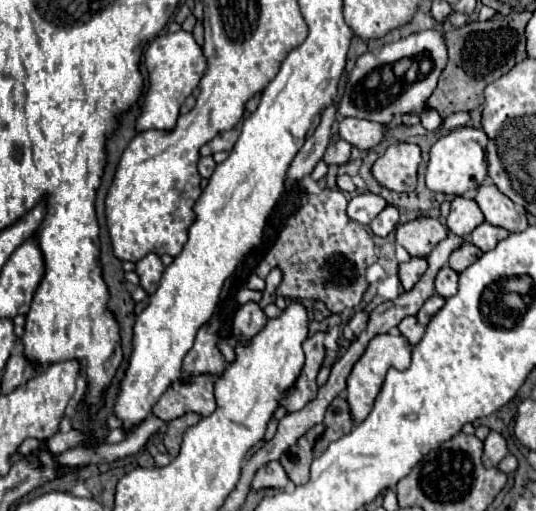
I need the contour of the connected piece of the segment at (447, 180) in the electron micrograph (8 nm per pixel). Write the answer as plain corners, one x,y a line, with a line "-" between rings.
461,126
451,130
451,134
439,138
431,152
429,152
429,166
427,166
427,188
433,192
443,194
465,194
467,190
475,190
479,186
479,180
487,178
487,160
485,160
485,148
487,148
487,134
483,128
473,126

